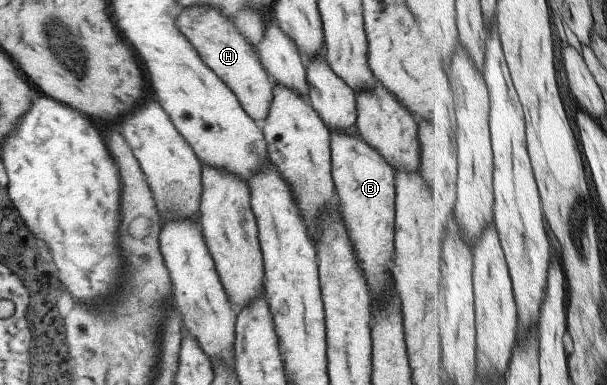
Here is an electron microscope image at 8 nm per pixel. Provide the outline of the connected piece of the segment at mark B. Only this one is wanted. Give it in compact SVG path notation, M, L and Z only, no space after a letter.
M356 131L354 132L329 132L329 155L331 160L331 177L337 196L337 209L346 230L348 240L354 244L354 250L360 260L360 268L364 272L364 278L368 280L368 288L378 296L384 292L384 286L388 284L386 264L392 256L392 224L394 224L394 192L392 192L392 168L378 156L374 148L370 148Z

